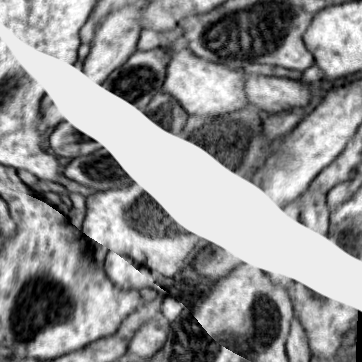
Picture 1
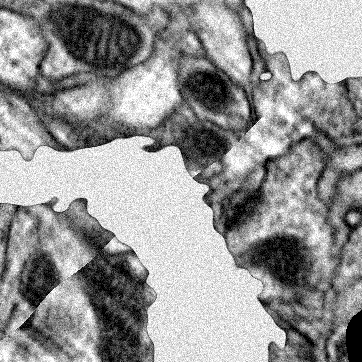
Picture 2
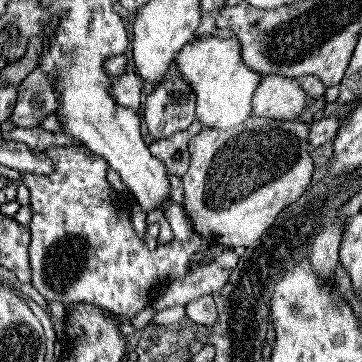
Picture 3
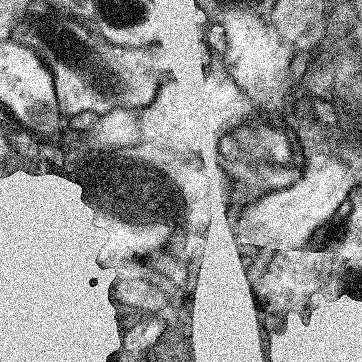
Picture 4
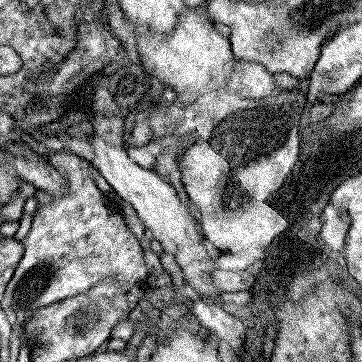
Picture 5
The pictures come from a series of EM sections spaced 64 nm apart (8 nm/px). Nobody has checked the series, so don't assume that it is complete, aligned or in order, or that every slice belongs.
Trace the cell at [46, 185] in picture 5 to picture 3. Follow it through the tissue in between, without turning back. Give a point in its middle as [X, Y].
[14, 155]

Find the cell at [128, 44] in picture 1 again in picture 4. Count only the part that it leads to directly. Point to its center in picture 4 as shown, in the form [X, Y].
[255, 56]

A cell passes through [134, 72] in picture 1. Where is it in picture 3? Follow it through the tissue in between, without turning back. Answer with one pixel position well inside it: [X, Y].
[173, 106]

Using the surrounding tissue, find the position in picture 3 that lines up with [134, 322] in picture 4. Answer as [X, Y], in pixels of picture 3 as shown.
[218, 303]

